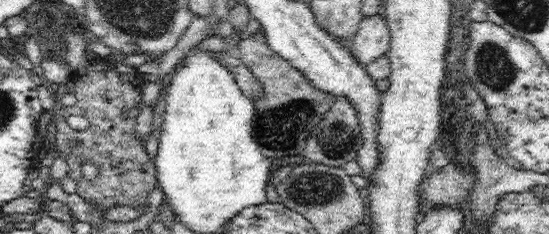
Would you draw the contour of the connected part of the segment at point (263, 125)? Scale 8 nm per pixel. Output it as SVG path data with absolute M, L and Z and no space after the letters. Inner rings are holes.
M261 28L248 38L240 40L237 50L241 61L259 80L264 90L262 98L253 102L255 113L252 121L253 140L261 149L261 154L268 158L292 155L301 157L310 130L330 110L335 98L318 91L310 80L285 58L270 50Z

